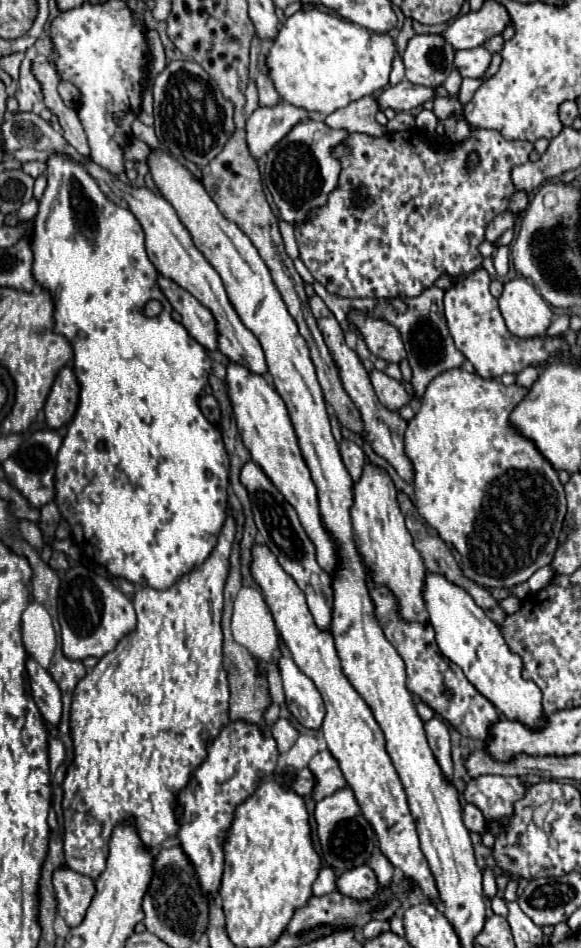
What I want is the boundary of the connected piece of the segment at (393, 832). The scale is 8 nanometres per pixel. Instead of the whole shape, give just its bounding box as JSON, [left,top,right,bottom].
[251,546,441,902]

